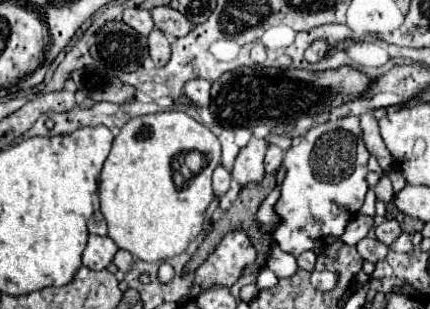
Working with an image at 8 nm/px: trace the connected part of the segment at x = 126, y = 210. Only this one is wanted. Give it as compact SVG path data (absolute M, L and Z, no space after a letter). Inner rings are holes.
M161 111L127 121L115 137L101 171L99 199L101 213L109 227L109 237L119 249L149 263L167 261L183 253L203 229L205 211L213 201L211 173L219 165L219 159L219 139L183 111ZM145 133L149 133L149 137L145 137ZM187 151L203 153L207 165L185 189L177 189L173 183L171 159Z

